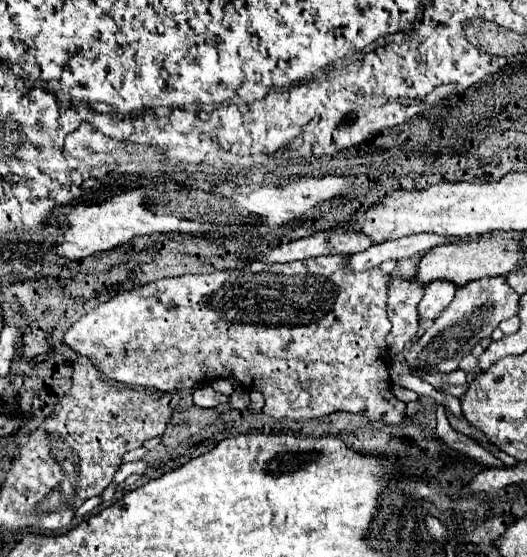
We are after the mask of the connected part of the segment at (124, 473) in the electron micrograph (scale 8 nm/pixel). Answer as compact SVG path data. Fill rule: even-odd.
M138 460L138 462L124 462L118 470L118 474L114 476L114 482L116 484L122 484L130 474L144 474L146 470L146 462L144 460Z

